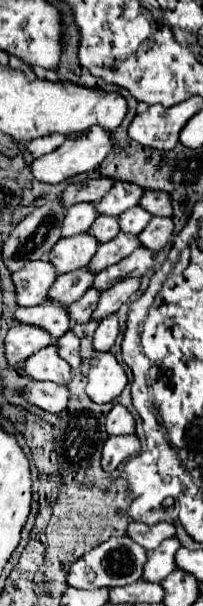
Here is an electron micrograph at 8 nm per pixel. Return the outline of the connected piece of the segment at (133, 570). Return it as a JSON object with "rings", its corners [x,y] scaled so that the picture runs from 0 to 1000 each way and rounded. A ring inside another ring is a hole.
{"rings":[[[567,884],[488,898],[478,904],[458,904],[448,911],[429,911],[409,921],[389,921],[350,934],[330,960],[360,970],[429,970],[429,974],[468,974],[498,967],[527,967],[527,970],[626,967],[695,957],[714,927],[724,927],[724,908],[704,901],[665,898],[665,891],[635,891],[635,884],[586,884],[586,888]]]}

